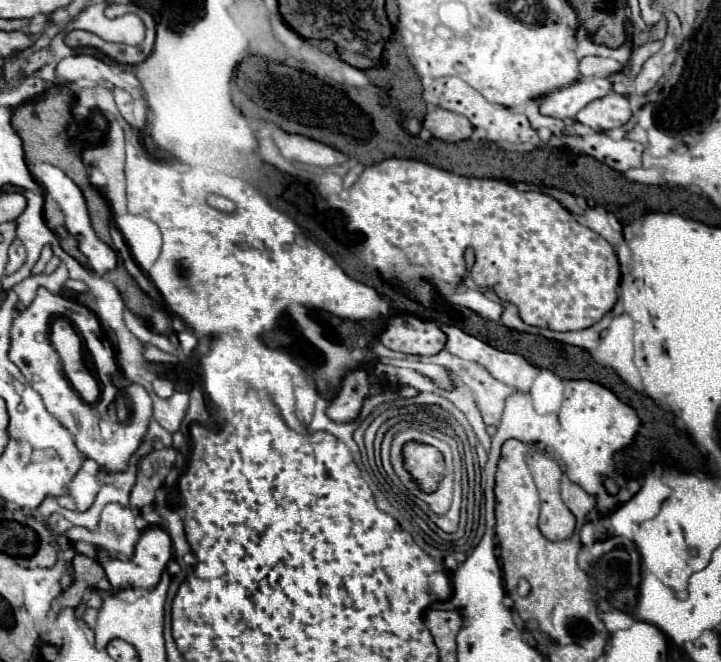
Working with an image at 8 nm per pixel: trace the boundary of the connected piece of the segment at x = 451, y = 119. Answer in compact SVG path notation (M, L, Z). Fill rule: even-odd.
M436 108L434 112L428 112L424 118L424 128L432 132L432 136L446 140L446 142L460 142L472 136L474 128L468 118L454 114L444 108Z

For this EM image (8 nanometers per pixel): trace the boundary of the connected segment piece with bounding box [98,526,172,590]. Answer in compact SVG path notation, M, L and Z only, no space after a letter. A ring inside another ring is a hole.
M152 526L152 528L142 532L142 536L136 544L136 552L134 552L132 560L112 558L104 550L98 552L98 562L102 564L102 568L106 572L106 578L112 584L114 590L124 590L124 588L146 588L146 590L150 590L152 586L156 586L156 582L160 582L160 574L164 572L170 558L172 558L172 538L160 526ZM128 582L132 582L132 584L128 584Z

